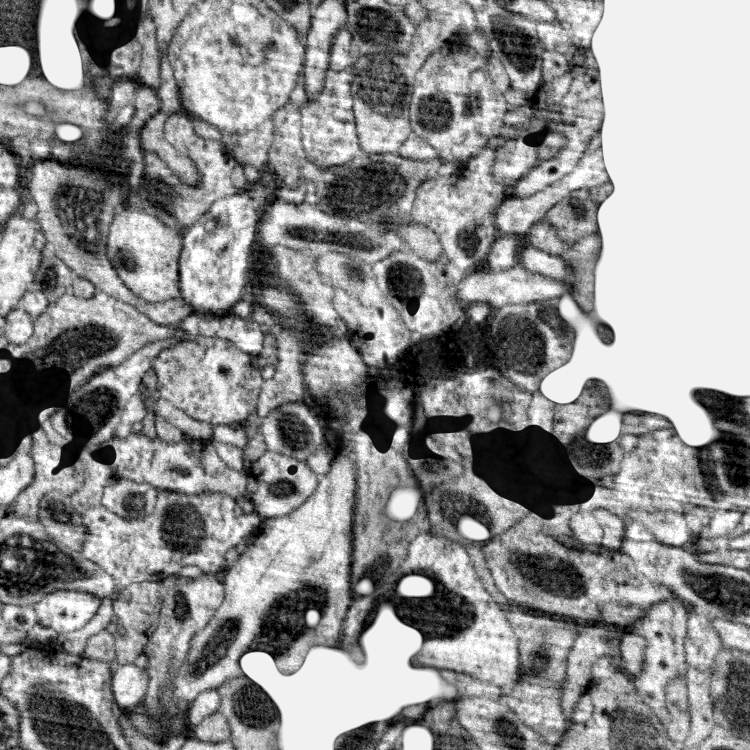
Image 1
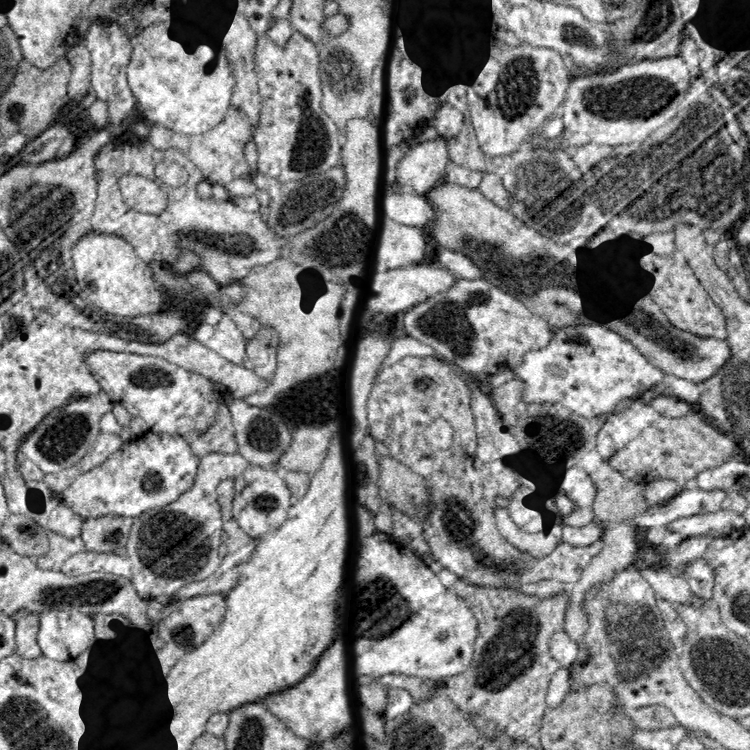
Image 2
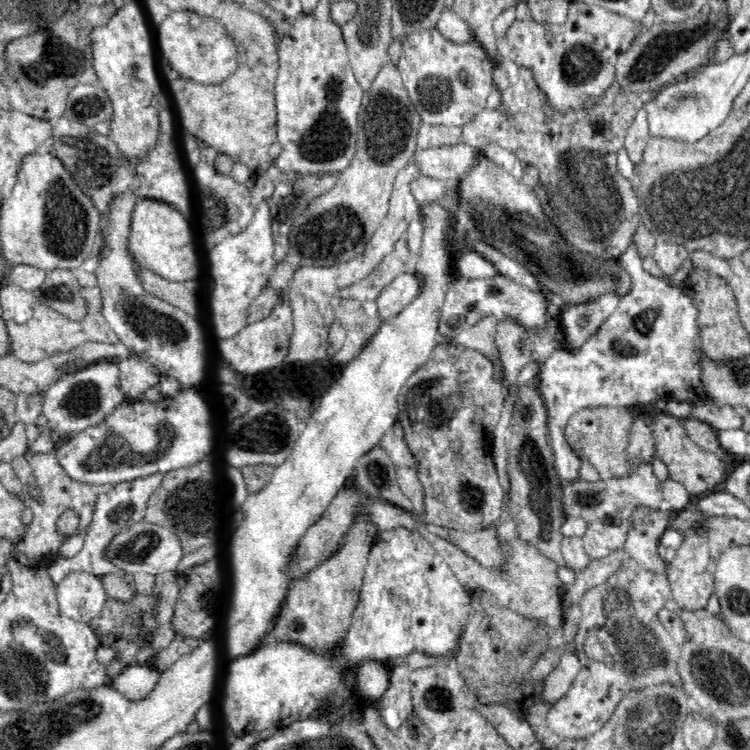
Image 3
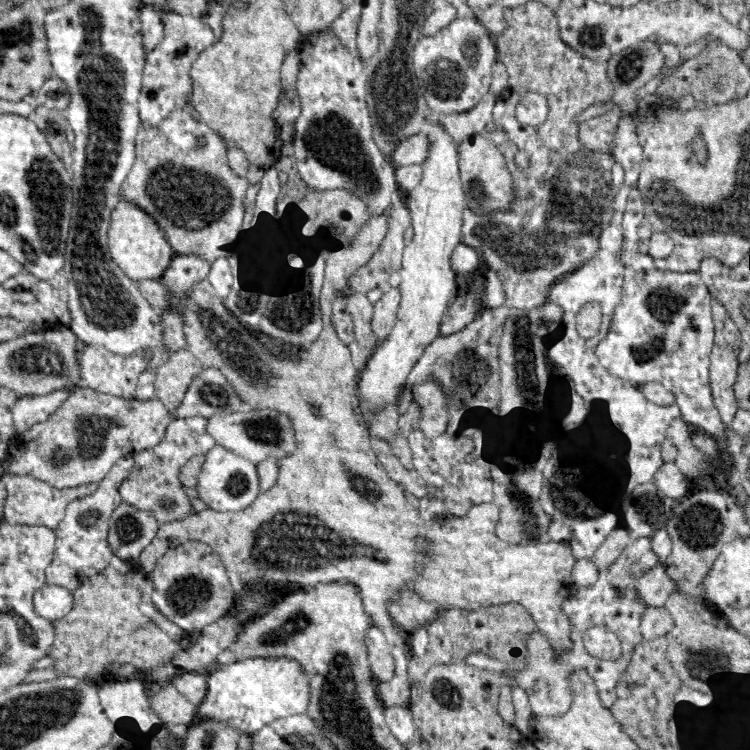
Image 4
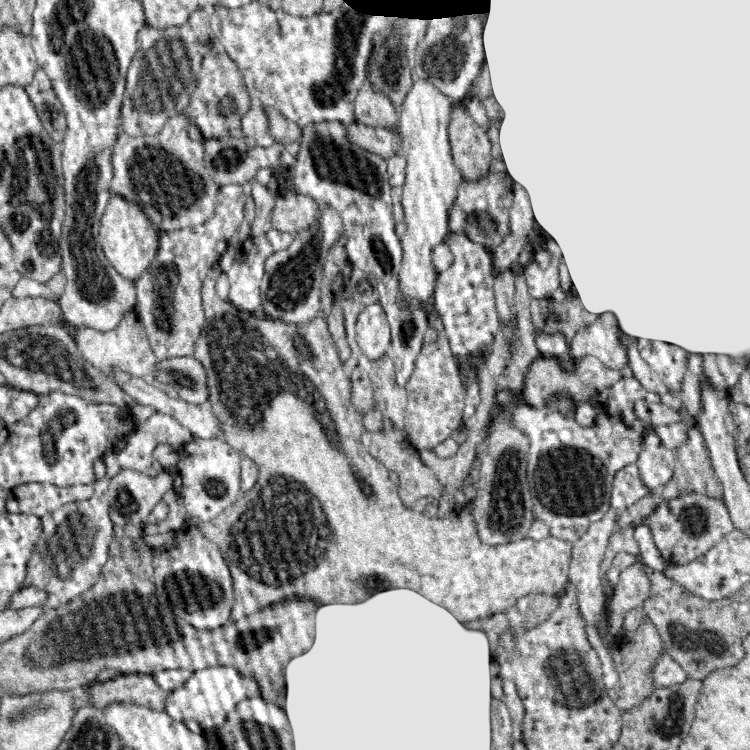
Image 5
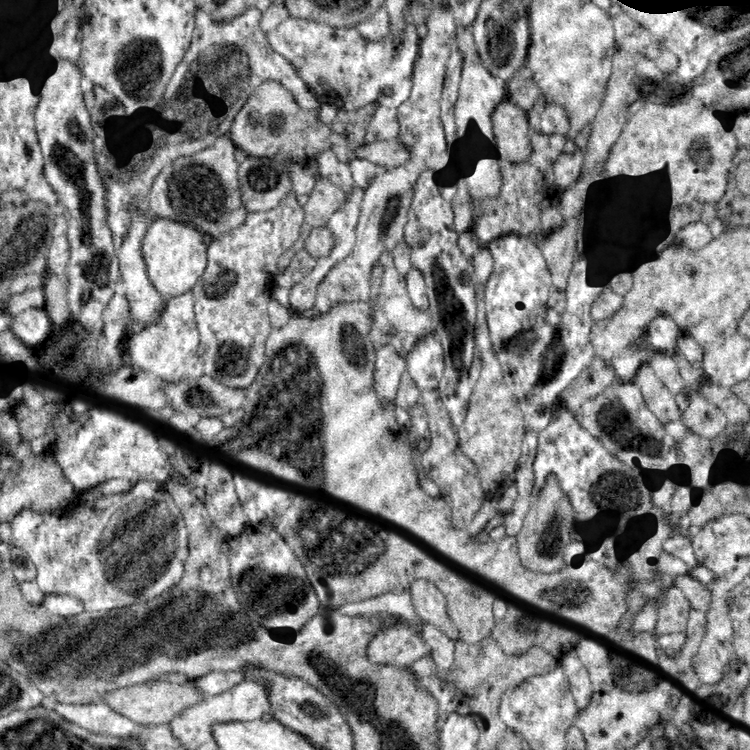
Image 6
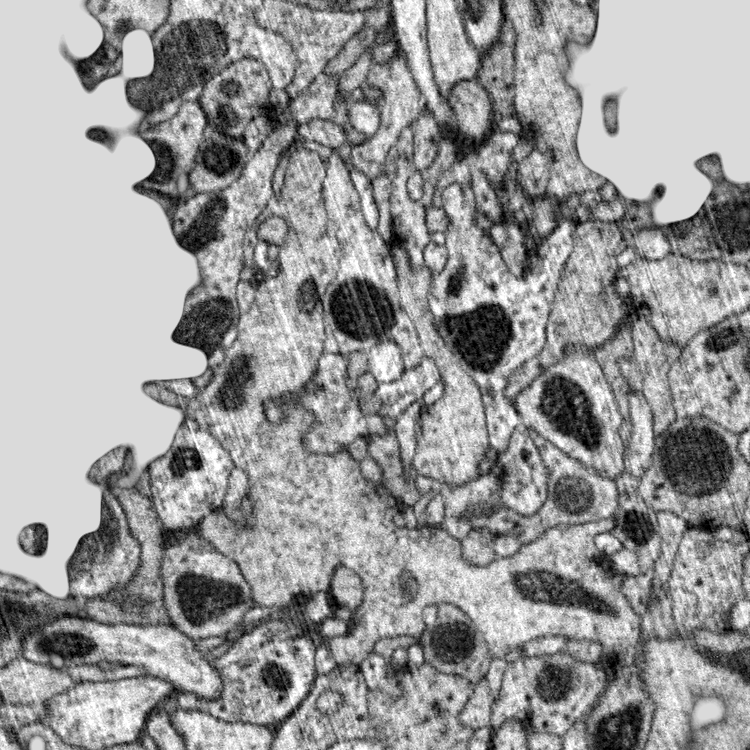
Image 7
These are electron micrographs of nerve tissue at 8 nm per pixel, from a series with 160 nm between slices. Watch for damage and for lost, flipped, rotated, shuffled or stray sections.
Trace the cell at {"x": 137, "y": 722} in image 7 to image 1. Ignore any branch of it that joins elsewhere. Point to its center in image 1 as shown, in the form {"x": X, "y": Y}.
{"x": 434, "y": 613}

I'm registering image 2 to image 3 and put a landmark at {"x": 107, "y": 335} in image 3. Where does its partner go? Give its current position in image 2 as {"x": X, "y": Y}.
{"x": 61, "y": 370}

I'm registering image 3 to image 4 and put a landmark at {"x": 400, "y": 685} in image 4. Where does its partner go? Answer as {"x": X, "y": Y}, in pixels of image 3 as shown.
{"x": 385, "y": 687}

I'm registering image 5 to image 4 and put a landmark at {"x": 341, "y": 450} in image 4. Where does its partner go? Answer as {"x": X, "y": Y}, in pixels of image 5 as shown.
{"x": 341, "y": 450}

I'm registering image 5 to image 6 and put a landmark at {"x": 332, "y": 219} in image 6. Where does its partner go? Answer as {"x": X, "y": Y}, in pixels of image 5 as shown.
{"x": 274, "y": 200}

